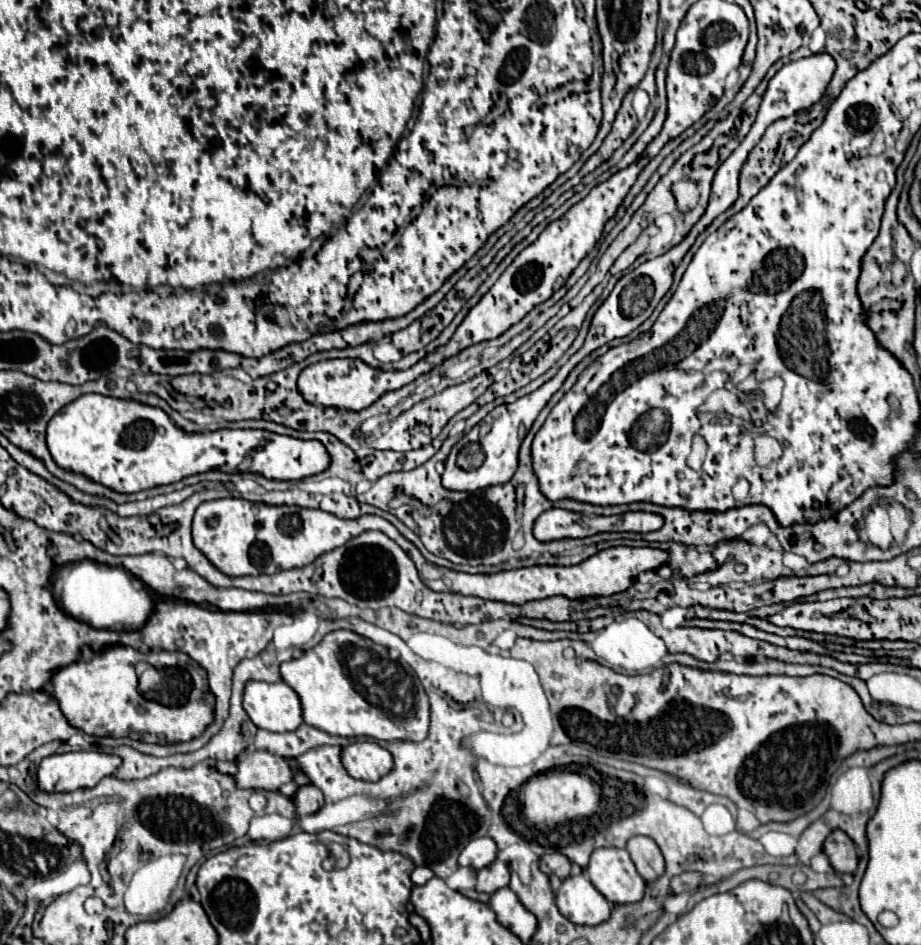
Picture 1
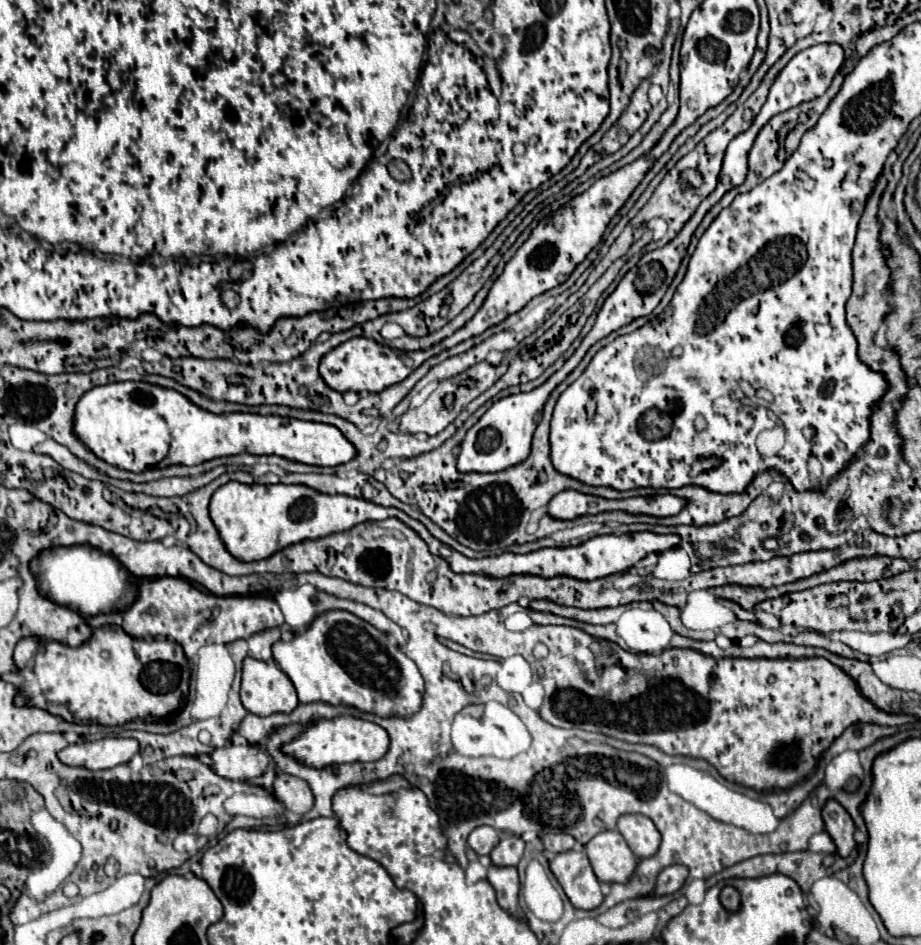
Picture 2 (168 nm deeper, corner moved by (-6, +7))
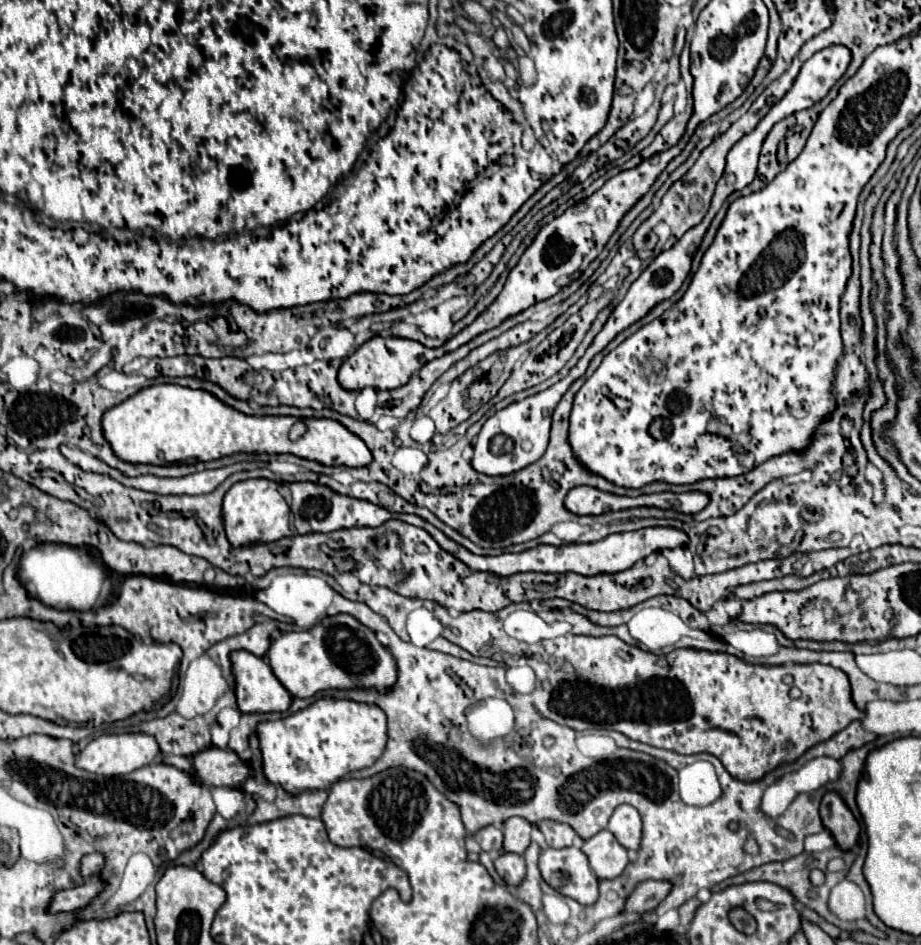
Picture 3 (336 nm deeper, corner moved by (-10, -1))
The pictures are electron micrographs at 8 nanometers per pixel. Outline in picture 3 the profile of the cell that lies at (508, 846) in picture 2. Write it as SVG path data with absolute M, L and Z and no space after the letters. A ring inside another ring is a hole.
M512 816L502 824L502 832L504 832L504 850L506 852L516 852L516 854L524 854L524 850L530 844L530 830L532 824L528 824L528 820L520 818L520 816Z

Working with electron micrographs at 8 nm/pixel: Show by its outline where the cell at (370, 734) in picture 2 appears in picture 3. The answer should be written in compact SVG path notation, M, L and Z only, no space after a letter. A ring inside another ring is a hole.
M318 698L310 706L298 710L292 716L280 720L266 720L256 726L262 752L262 770L268 782L282 786L290 796L298 796L306 790L328 790L336 780L354 770L372 766L386 746L386 714L376 704L362 704L354 700Z

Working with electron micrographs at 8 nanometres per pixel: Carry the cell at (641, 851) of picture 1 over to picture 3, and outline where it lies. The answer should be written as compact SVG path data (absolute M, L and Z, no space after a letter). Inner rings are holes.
M630 804L616 806L608 820L608 830L626 850L630 852L638 850L642 838L642 820L636 808L632 808Z

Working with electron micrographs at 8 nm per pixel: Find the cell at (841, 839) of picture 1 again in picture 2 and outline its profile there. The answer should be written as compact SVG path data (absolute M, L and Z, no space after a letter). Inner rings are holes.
M832 798L832 800L826 802L826 806L822 810L822 816L824 816L826 832L832 836L838 854L842 858L850 856L852 850L856 848L856 842L854 842L854 822L852 822L850 814Z

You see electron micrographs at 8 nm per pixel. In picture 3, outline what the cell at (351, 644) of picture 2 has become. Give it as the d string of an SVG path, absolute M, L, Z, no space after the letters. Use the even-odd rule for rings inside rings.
M348 614L326 616L310 630L280 634L272 640L266 660L282 686L298 698L310 698L316 692L330 688L348 690L366 686L388 690L398 676L392 654L376 640L370 628Z

